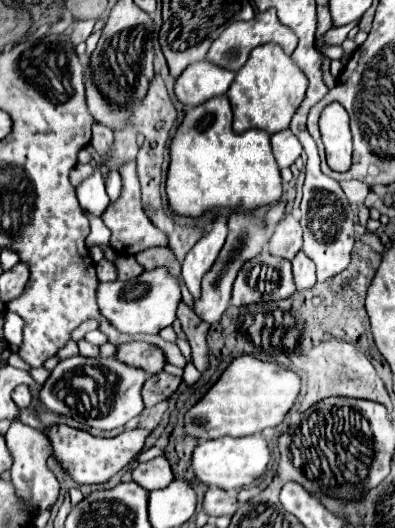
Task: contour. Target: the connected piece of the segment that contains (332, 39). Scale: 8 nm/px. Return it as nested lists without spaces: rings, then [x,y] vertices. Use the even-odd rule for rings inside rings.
[[[358,21],[351,22],[346,26],[330,28],[322,37],[322,41],[328,45],[341,45],[348,37],[348,33],[358,24]]]

